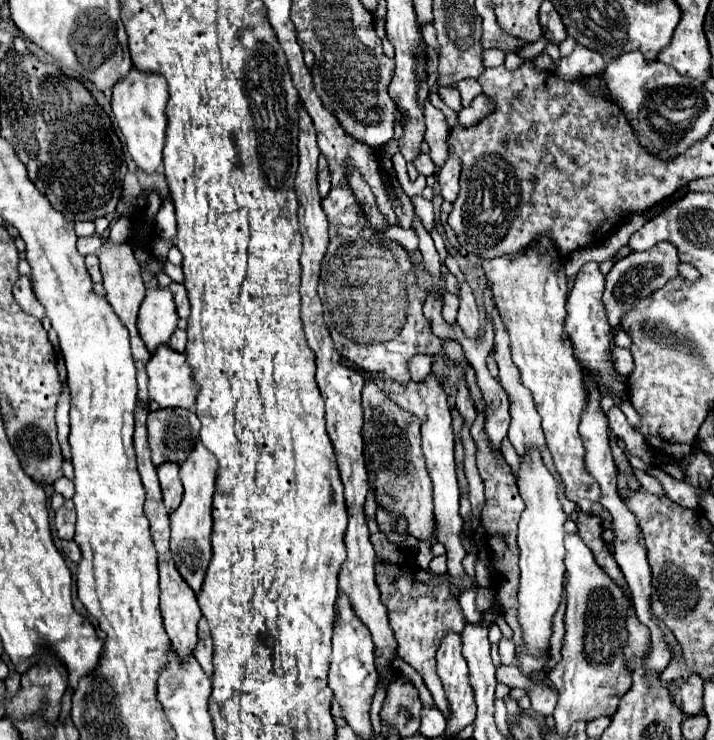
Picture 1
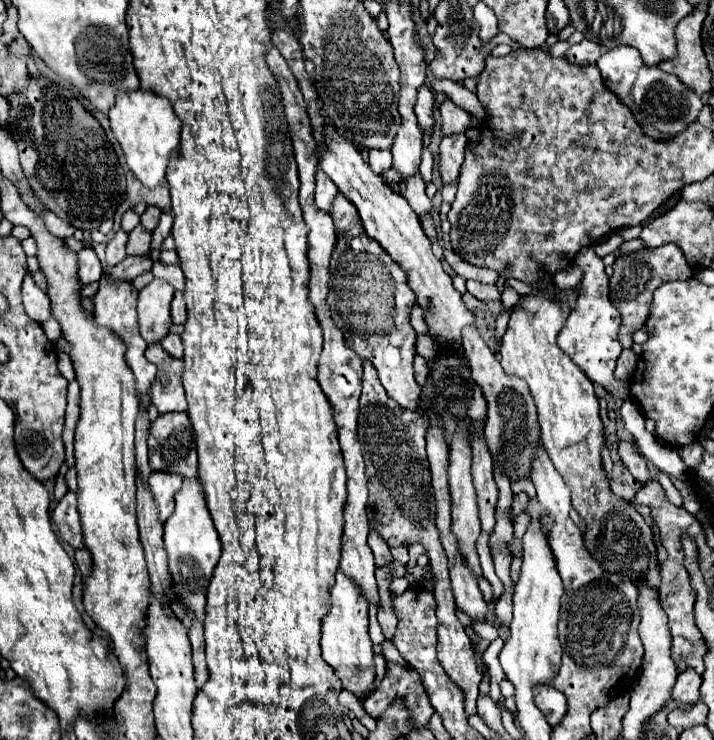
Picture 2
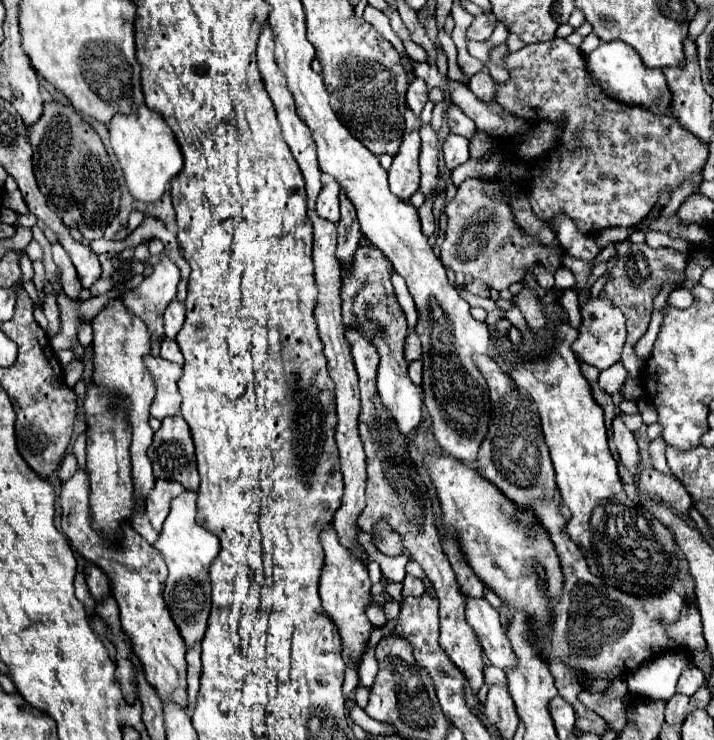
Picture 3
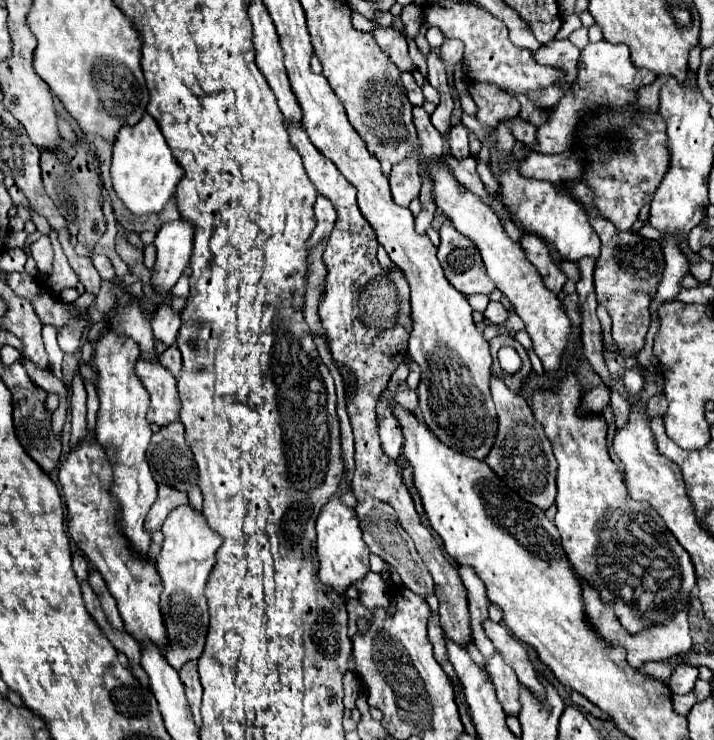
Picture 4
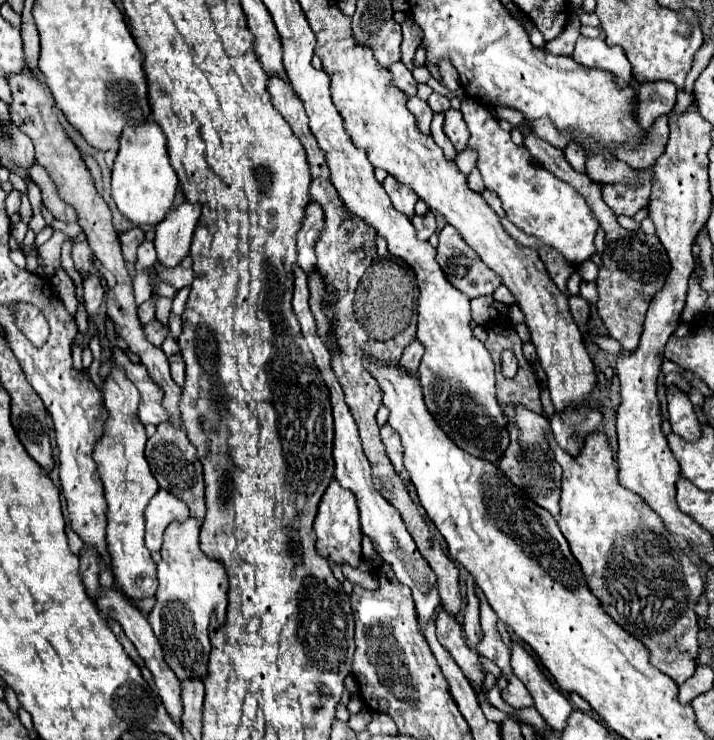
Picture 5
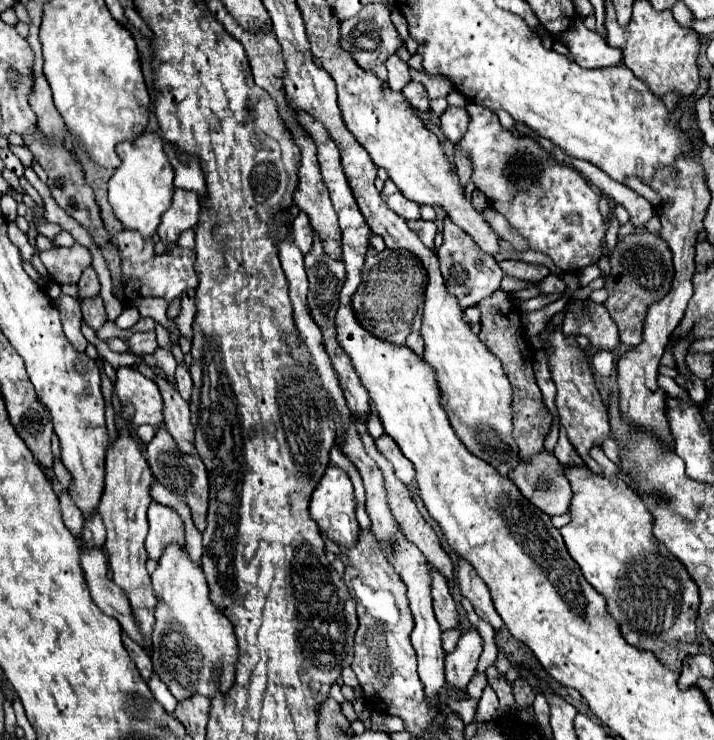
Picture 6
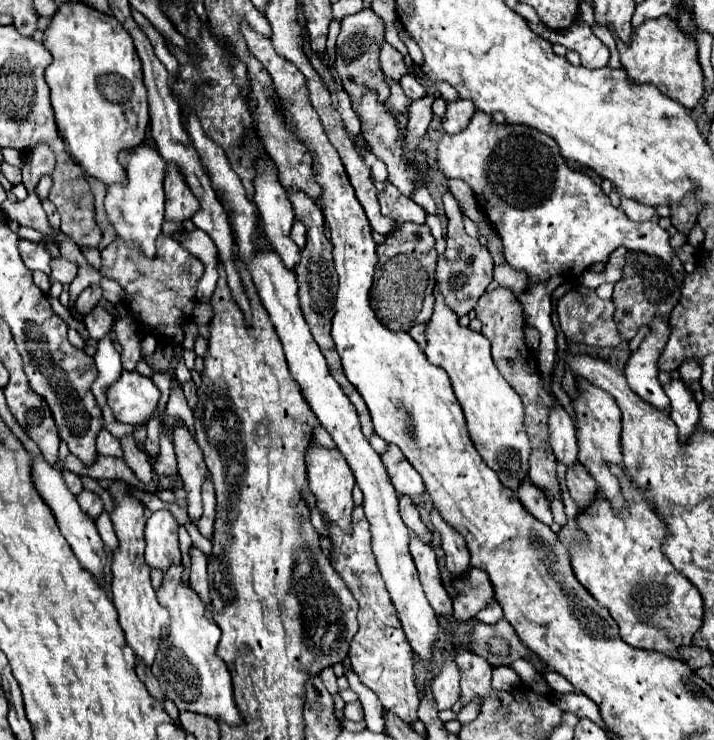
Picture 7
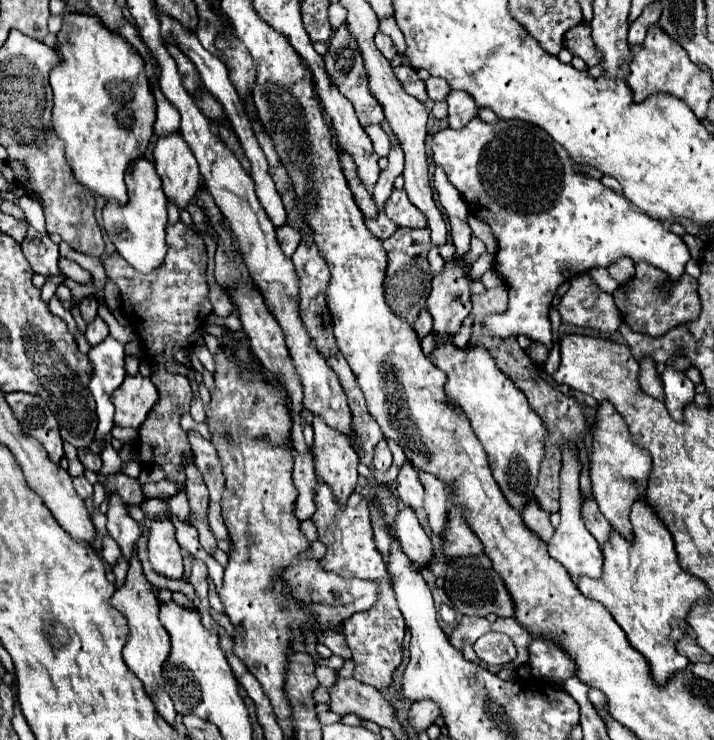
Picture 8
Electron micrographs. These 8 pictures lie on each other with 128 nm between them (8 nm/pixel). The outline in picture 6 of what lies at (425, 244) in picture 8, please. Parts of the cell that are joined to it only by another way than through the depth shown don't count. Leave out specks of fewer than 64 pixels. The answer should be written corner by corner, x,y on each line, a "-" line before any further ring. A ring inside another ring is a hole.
414,220
414,222
410,222
410,228
418,234
418,238
420,238
428,248
434,248
434,236
436,236
436,224
434,224
434,222
-
374,246
368,248
368,256
362,270
362,282
352,296
352,308
356,320
372,336
388,340
390,344
404,344
406,336
420,330
420,312
424,306
424,288
428,276
420,260
408,250
384,250
378,252

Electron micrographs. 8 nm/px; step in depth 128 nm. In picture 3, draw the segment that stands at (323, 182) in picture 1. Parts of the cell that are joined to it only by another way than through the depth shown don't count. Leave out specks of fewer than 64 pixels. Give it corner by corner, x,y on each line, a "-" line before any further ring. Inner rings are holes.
334,180
324,182
320,194
318,194
318,202
316,202
316,212
322,218
328,218
332,222
338,222
340,218
340,186

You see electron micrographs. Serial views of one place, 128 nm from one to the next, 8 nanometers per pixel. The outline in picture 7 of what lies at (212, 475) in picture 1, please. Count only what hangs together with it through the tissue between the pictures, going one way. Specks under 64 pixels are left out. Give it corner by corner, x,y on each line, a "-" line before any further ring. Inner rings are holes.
170,564
164,572
156,598
170,612
170,624
162,632
162,642
152,664
152,674
158,678
162,692
176,702
178,710
190,710
220,718
226,724
240,724
240,712
234,704
234,690
226,662
216,654
220,628
206,618
206,604
182,580
182,564

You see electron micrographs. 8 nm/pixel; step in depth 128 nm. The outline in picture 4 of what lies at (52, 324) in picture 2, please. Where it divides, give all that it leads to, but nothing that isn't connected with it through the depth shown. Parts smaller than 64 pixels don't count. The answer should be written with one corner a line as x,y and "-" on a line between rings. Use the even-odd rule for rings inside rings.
50,232
50,240
52,240
52,246
54,246
54,264
52,264
52,272
50,272
46,284
52,290
52,294
60,296
60,292
64,288
74,288
78,284
78,276
72,270
72,266
68,264
64,252
62,252
60,242
56,238
56,232

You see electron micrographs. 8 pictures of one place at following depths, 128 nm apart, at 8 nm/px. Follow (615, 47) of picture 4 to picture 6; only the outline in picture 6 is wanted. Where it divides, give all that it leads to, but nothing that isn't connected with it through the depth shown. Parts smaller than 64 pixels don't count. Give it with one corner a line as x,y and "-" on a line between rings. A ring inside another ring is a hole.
574,20
572,28
568,32
560,34
556,38
564,42
570,48
572,60
578,66
590,66
590,68
604,68
604,66
618,66
622,62
622,52
620,48
608,46
608,42
598,36
596,32
590,32
582,20

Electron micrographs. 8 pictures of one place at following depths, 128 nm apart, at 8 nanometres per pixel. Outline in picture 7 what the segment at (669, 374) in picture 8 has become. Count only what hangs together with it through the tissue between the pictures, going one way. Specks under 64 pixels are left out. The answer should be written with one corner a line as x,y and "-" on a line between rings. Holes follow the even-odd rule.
672,380
668,386
664,386
664,392
670,398
670,418
678,426
678,438
688,442
688,438
698,428
698,404
686,384
680,380

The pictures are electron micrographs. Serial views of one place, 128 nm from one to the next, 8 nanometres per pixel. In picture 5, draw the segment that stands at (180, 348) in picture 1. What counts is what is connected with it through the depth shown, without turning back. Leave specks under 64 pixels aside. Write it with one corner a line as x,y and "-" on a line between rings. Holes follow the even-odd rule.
174,354
168,358
168,364
170,364
170,372
172,372
172,380
182,386
184,384
184,360
180,354

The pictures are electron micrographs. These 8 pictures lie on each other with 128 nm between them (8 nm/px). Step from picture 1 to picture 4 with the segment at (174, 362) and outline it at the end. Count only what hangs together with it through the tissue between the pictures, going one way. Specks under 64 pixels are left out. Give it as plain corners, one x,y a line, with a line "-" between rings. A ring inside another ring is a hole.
138,360
136,374
150,392
150,410
148,410
148,422
154,422
158,426
166,426
174,420
178,420
180,412
180,398
176,390
176,378
172,372
168,372
162,364

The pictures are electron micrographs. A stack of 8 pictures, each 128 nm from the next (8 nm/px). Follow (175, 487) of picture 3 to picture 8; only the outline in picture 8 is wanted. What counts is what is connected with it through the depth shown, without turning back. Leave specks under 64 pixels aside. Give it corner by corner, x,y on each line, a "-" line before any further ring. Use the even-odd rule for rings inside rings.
156,516
150,522
148,554
156,572
168,578
182,578
182,550
176,542
174,524
168,518

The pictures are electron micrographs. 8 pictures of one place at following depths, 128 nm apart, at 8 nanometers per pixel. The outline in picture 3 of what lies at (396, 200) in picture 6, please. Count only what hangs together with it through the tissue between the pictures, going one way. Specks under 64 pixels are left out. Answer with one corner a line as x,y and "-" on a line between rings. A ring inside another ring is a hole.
406,110
404,118
406,118
406,128
404,128
402,144
388,170
388,180
392,194
396,194
402,200
408,200
420,186
420,170
418,170
420,120
412,110

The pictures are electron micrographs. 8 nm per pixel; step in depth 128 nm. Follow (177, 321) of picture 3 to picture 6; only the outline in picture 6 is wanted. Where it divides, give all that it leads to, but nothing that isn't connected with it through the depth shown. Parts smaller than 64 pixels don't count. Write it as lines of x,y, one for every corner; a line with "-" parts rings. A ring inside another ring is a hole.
140,332
134,334
130,338
130,348
134,354
138,356
146,356
146,354
154,354
158,350
158,342
156,342
156,332

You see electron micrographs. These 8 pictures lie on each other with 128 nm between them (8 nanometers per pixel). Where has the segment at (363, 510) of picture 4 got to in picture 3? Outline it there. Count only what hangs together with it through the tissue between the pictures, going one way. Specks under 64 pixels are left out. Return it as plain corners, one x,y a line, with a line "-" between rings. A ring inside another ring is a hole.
380,522
378,530
374,534
374,542
378,544
380,552
388,554
388,556
400,556
402,554
402,544
400,544
400,536
396,536
396,532
392,532
392,528
388,528
388,524

